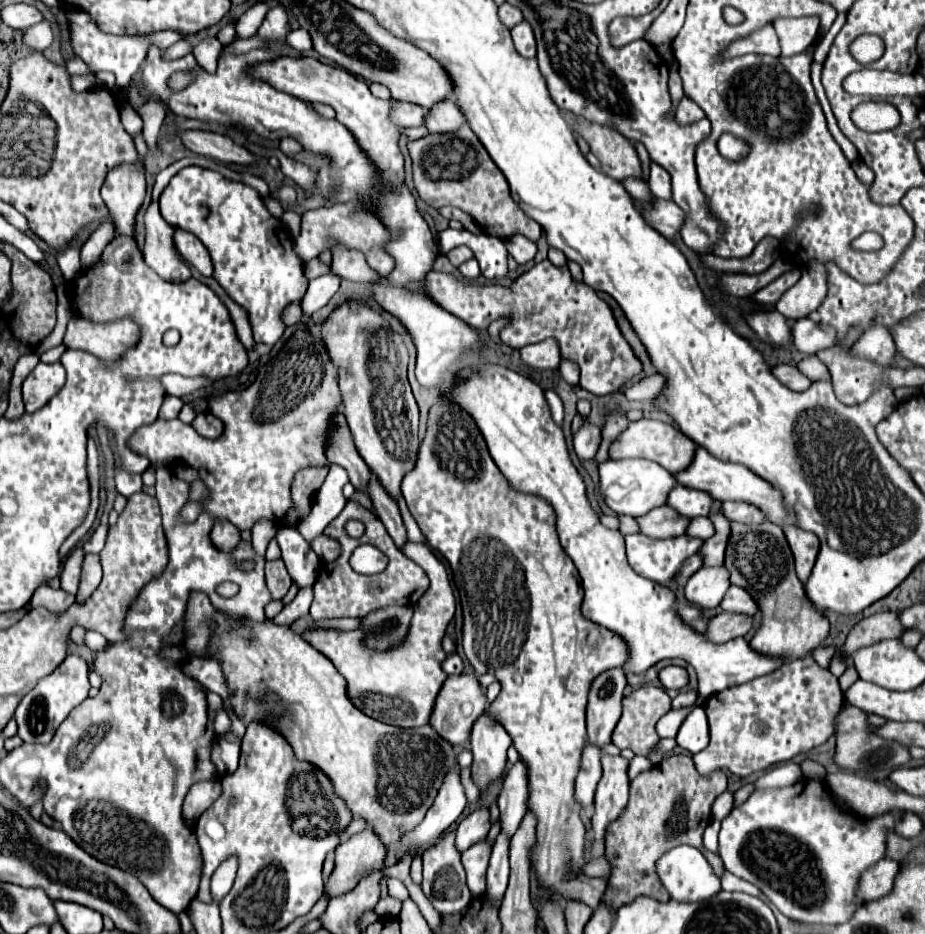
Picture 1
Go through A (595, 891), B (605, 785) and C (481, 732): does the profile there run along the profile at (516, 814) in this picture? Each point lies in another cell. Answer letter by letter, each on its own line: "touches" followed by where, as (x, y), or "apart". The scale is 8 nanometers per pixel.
A: touches (527, 781)
B: apart
C: touches (504, 773)

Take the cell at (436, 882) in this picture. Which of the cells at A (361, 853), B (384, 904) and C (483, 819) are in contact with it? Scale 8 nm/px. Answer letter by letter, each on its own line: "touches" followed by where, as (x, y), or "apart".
A: apart
B: apart
C: touches (454, 843)

